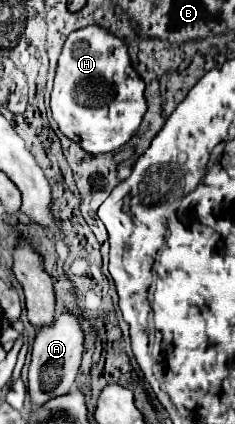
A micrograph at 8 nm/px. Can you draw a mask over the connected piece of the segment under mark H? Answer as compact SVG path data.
M102 26L74 30L60 54L52 90L52 118L64 136L90 154L122 148L146 114L144 80L132 66L128 46Z

